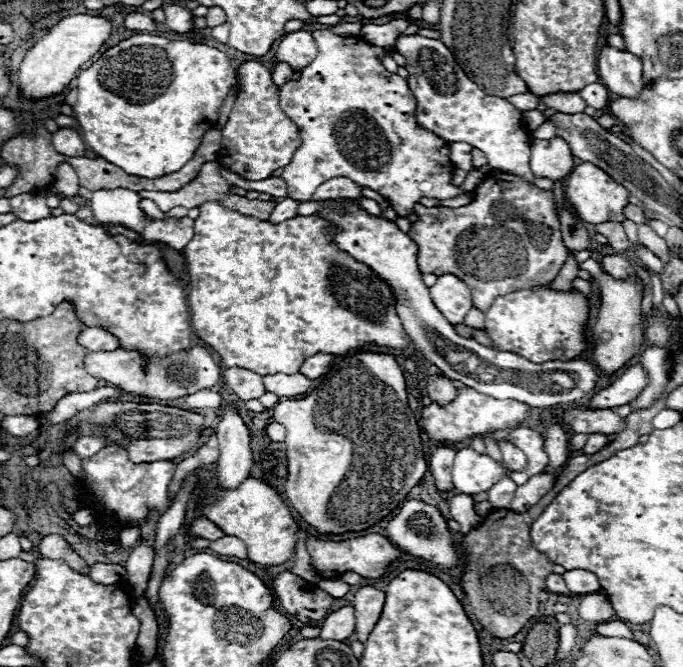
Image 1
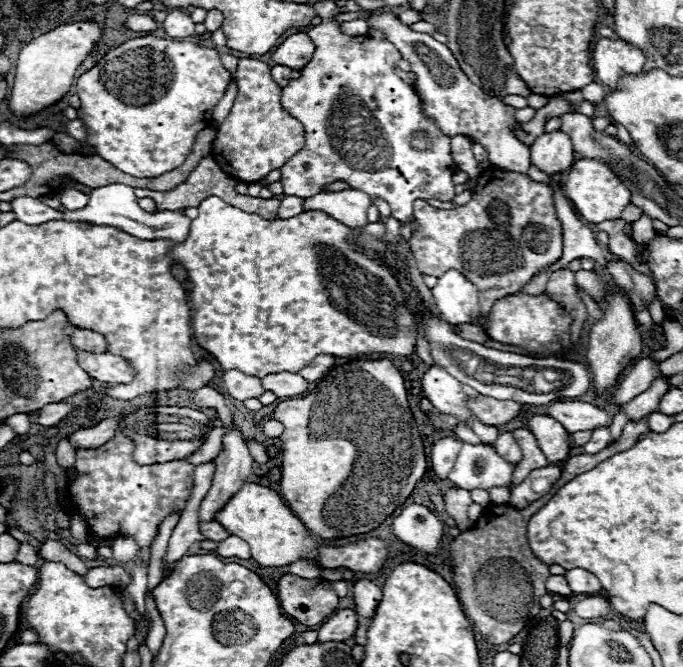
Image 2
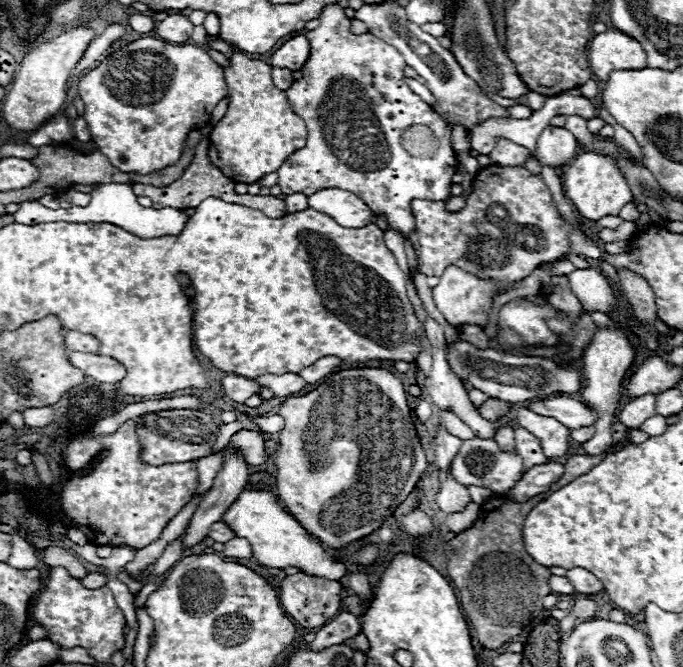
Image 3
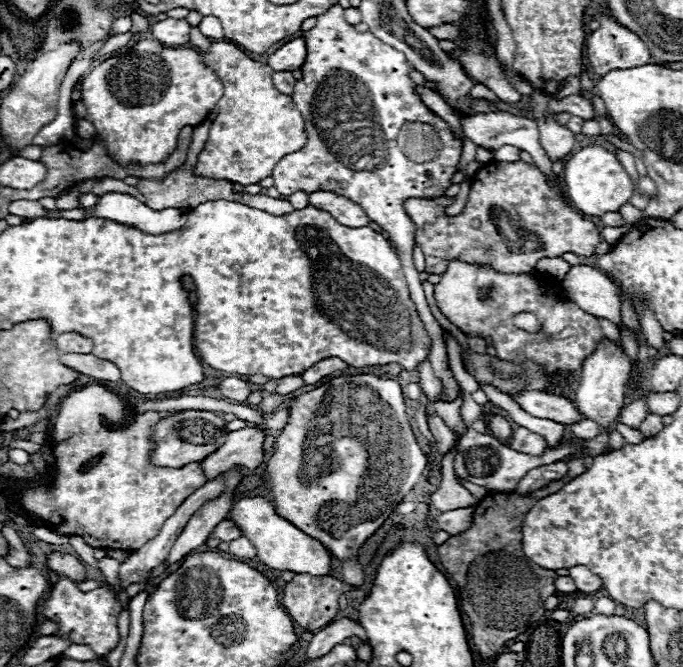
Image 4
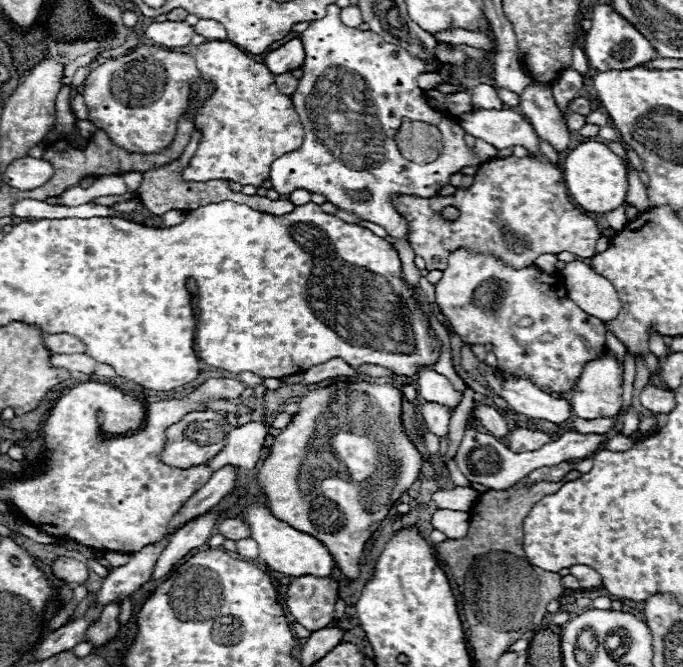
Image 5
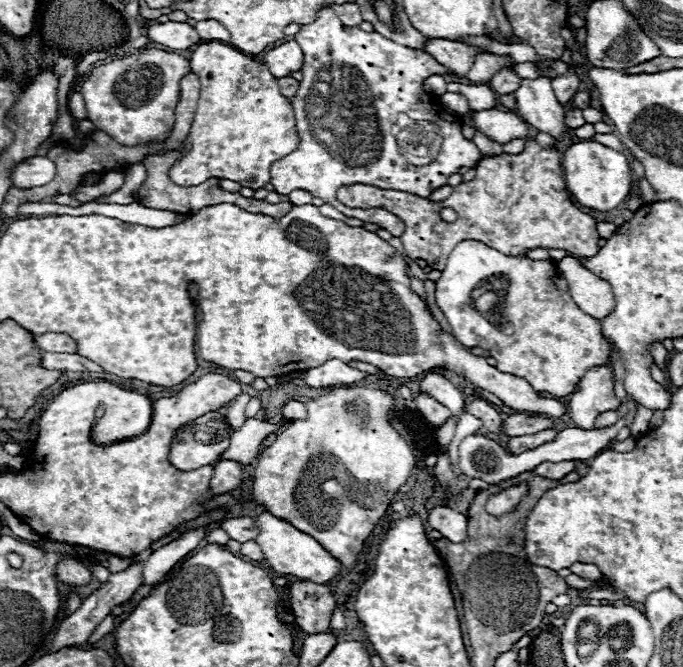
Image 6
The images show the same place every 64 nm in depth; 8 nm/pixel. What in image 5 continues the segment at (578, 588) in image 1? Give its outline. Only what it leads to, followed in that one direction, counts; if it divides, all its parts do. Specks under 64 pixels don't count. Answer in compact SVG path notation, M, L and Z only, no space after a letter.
M576 564L576 566L572 566L572 568L570 568L570 574L580 580L580 586L582 586L584 590L592 590L592 588L600 586L600 582L602 582L602 576L600 576L594 568L588 568L586 564Z

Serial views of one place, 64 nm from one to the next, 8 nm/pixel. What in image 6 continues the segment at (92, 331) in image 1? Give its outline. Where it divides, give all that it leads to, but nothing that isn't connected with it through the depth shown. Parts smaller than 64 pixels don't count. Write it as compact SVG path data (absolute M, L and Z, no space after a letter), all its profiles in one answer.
M56 332L34 336L34 344L36 348L40 348L40 352L68 352L68 354L76 352L76 342L70 336Z

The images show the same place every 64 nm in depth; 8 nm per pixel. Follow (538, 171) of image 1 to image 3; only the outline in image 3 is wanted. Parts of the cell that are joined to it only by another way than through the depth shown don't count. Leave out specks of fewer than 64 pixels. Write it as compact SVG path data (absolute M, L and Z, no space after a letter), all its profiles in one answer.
M548 126L538 138L538 160L542 164L548 164L552 168L564 166L570 158L576 154L576 138L572 132L558 128L558 126Z

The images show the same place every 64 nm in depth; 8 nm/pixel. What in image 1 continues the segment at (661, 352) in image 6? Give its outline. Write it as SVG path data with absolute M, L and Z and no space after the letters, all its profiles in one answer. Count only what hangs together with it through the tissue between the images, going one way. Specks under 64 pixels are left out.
M618 254L604 256L602 258L602 268L604 268L606 274L610 274L612 278L618 278L618 280L626 278L626 276L630 276L634 272L632 264L624 256L618 256Z

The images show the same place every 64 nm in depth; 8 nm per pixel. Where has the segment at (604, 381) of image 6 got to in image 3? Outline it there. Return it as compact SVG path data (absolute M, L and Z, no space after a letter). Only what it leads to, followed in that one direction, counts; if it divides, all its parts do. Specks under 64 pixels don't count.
M618 322L616 330L600 328L596 332L594 340L592 340L592 346L584 352L584 358L582 358L584 360L584 368L582 368L584 388L582 388L580 396L582 396L582 402L598 414L594 438L582 444L582 448L590 456L598 456L600 452L606 452L614 444L612 436L610 436L610 426L614 424L614 416L616 416L620 400L622 400L622 382L624 382L624 376L626 376L628 368L634 362L634 356L636 356L636 352L630 348L630 344L628 344L628 340L622 332L620 322Z

